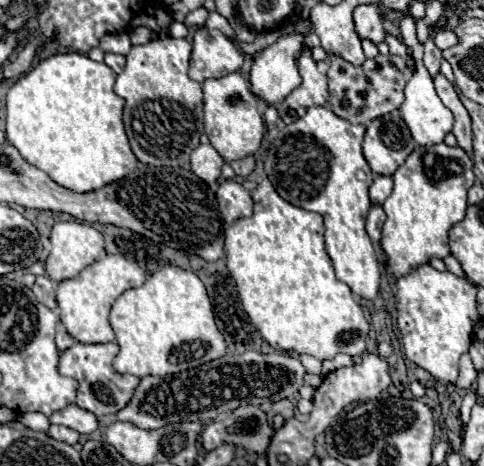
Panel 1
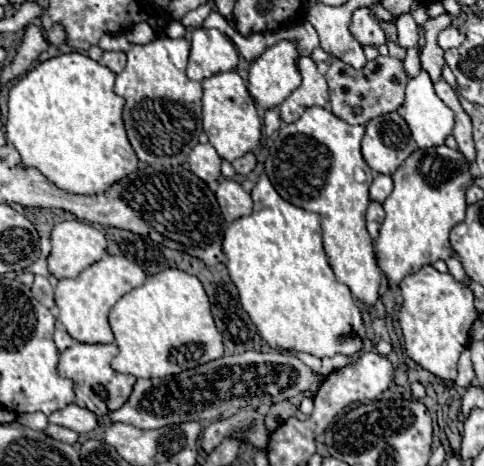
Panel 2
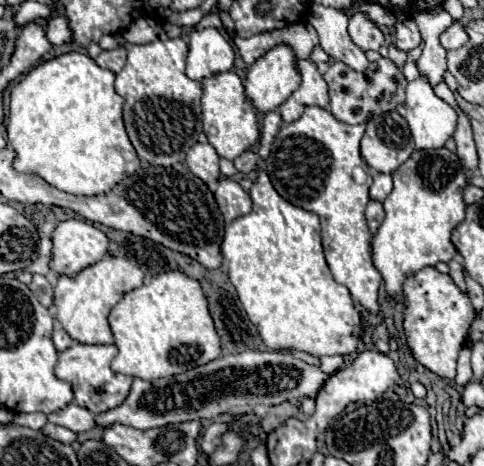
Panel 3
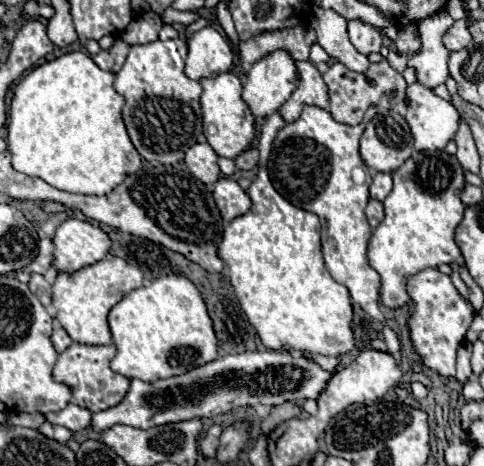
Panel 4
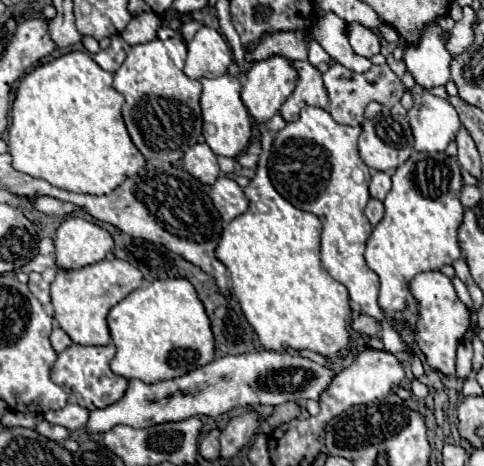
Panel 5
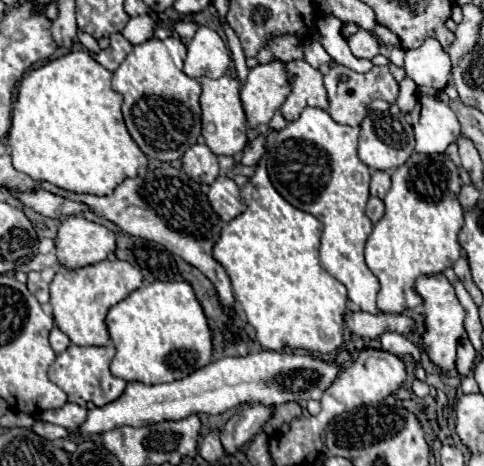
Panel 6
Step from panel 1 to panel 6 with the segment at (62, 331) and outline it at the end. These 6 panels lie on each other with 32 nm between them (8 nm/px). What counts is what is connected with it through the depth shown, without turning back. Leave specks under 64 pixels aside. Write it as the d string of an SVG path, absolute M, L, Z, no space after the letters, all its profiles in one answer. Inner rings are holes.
M54 326L52 332L50 332L50 344L52 344L54 352L60 354L60 352L64 352L70 346L70 338L58 326Z

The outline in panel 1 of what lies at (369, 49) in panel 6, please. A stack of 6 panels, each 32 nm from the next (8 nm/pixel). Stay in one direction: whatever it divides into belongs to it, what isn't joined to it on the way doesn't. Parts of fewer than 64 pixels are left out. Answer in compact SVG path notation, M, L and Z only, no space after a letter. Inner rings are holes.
M360 4L354 12L354 24L360 38L370 38L374 44L384 40L382 16L376 4Z

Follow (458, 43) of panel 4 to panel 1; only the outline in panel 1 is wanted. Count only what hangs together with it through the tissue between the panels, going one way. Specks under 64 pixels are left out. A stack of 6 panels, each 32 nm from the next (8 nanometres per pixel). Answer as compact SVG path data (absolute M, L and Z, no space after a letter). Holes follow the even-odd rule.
M442 30L442 32L438 32L438 34L434 36L434 42L436 42L436 46L438 46L440 50L444 50L444 48L454 46L454 44L458 42L458 38L456 38L456 34L454 34L452 30Z

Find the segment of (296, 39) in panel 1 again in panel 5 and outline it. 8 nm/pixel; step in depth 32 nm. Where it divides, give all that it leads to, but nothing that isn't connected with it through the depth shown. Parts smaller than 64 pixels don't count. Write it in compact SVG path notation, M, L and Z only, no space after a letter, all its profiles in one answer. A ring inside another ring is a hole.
M280 54L254 62L246 74L242 100L256 124L270 120L296 88L292 62Z

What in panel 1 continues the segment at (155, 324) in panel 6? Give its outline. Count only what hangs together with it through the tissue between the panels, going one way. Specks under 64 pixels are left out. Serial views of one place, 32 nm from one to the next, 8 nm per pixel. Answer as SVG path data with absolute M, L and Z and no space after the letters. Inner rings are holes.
M166 264L150 274L142 286L126 290L112 306L110 324L120 344L114 368L140 378L198 368L226 354L226 342L216 326L202 280L194 272L174 264Z

